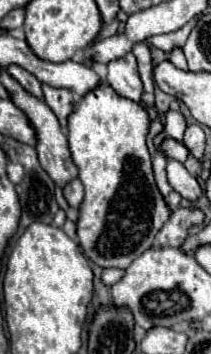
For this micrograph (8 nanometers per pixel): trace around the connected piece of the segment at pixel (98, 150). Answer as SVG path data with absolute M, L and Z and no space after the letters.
M106 83L98 85L98 89L82 97L68 117L70 153L74 165L78 167L78 179L84 185L84 199L78 207L80 215L76 221L76 235L84 255L102 269L106 267L126 269L138 255L152 247L158 229L168 221L172 213L154 181L152 157L146 147L148 127L150 127L148 113L138 103L118 97L114 89L110 89L110 85Z

